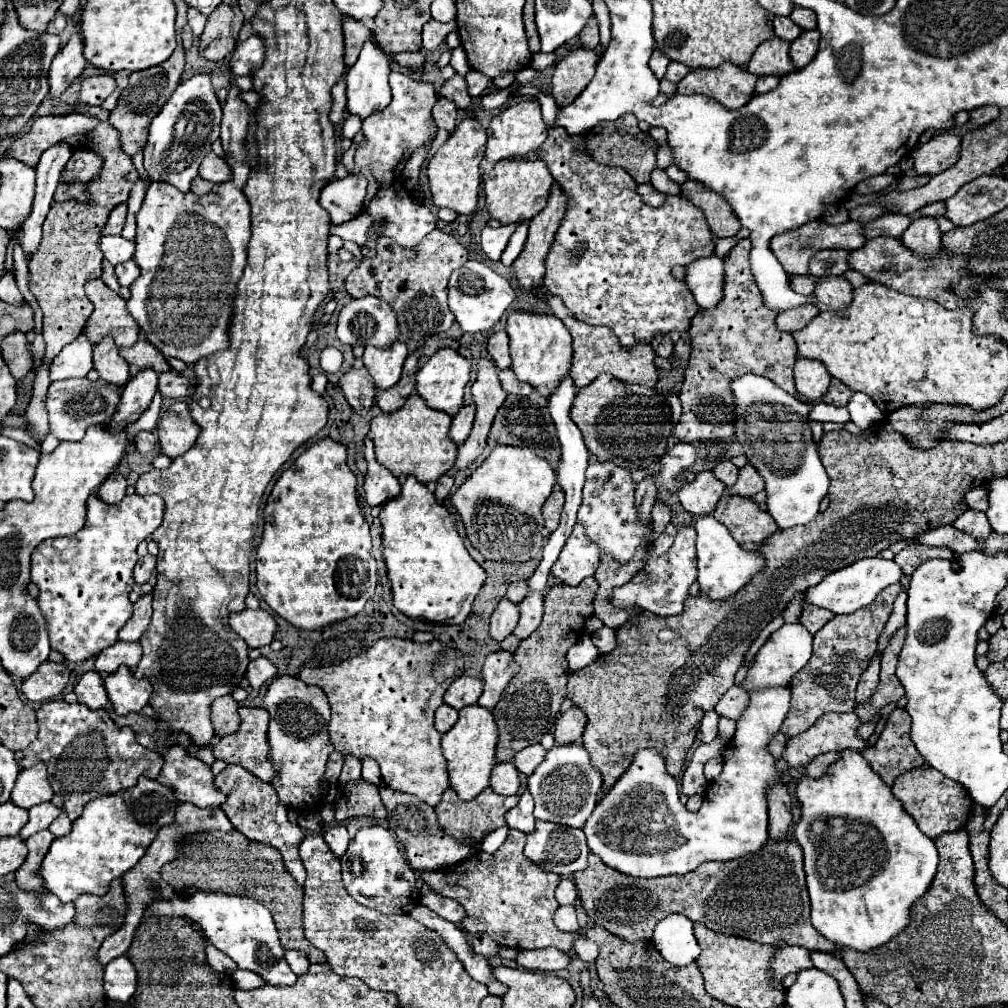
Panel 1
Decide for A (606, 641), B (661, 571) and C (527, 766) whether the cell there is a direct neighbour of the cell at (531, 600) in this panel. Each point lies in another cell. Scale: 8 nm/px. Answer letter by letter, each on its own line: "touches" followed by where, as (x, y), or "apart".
A: apart
B: apart
C: apart

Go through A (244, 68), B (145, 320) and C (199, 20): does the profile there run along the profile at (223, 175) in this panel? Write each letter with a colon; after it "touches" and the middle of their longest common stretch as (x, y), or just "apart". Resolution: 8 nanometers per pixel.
A: apart
B: touches (230, 171)
C: apart

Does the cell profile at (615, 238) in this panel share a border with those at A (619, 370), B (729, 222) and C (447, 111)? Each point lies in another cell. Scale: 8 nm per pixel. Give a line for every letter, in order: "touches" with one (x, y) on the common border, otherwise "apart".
A: touches (595, 325)
B: touches (701, 212)
C: apart

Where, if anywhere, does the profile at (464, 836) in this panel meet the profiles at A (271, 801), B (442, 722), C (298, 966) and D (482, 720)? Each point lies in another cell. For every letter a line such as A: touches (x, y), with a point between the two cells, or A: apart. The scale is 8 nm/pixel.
A: apart
B: apart
C: apart
D: touches (467, 799)

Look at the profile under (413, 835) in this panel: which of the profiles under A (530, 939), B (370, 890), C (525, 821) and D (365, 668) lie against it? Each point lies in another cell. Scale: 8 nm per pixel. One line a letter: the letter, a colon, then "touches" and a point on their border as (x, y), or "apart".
A: touches (447, 867)
B: touches (401, 846)
C: apart
D: touches (409, 794)

